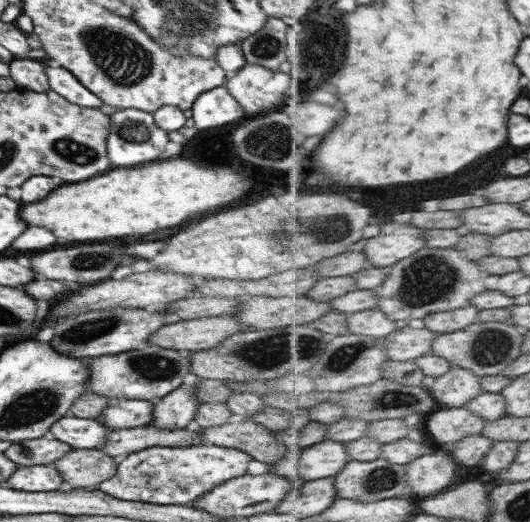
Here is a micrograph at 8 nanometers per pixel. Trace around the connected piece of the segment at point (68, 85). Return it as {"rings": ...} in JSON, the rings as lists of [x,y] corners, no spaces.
{"rings":[[[42,66],[46,74],[49,89],[80,107],[98,108],[102,103],[93,93],[90,93],[70,72],[62,67]]]}

